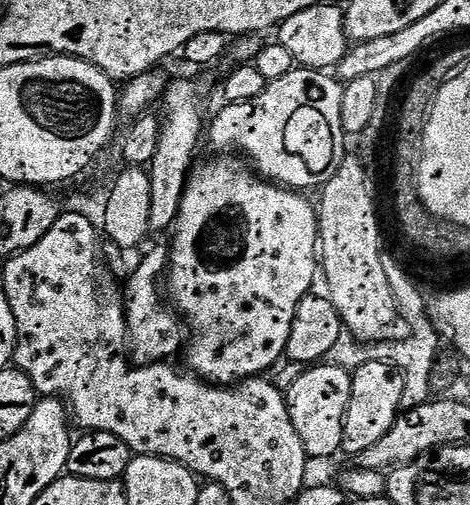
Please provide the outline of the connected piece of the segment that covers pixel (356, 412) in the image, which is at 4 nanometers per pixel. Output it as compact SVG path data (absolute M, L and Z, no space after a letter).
M386 360L364 363L352 374L353 390L345 412L341 447L346 454L360 455L367 451L367 447L375 447L375 443L379 443L379 439L383 439L383 435L387 435L397 421L402 412L400 400L403 397L405 374Z

